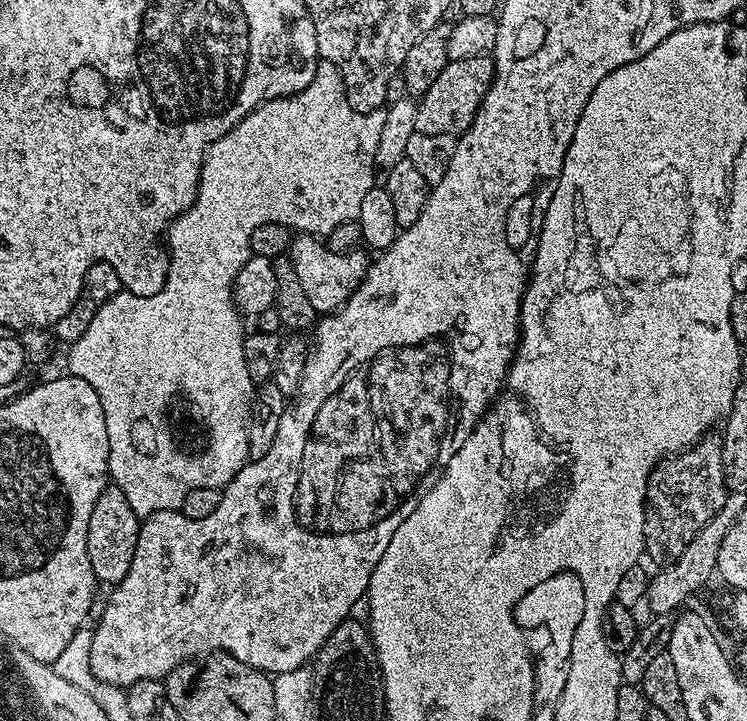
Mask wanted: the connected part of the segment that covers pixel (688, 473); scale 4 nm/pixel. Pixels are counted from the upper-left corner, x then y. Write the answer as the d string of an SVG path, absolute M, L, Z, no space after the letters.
M706 435L692 447L657 464L650 474L644 499L644 551L656 566L675 563L698 530L722 510L729 494L722 470L723 449L723 435Z

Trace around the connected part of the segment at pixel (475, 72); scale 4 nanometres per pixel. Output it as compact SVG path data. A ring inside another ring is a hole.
M492 56L449 60L429 90L418 100L414 114L416 131L422 134L448 134L457 138L461 136L474 122L482 106L482 98L486 98L495 76L496 61Z

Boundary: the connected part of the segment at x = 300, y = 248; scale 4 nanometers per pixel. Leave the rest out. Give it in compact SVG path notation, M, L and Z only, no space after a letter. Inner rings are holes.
M300 234L292 241L290 255L298 279L302 281L302 290L306 290L306 298L310 298L310 306L318 314L331 314L343 306L352 297L354 290L360 288L364 276L368 272L370 256L367 251L335 252L330 250L323 239Z

